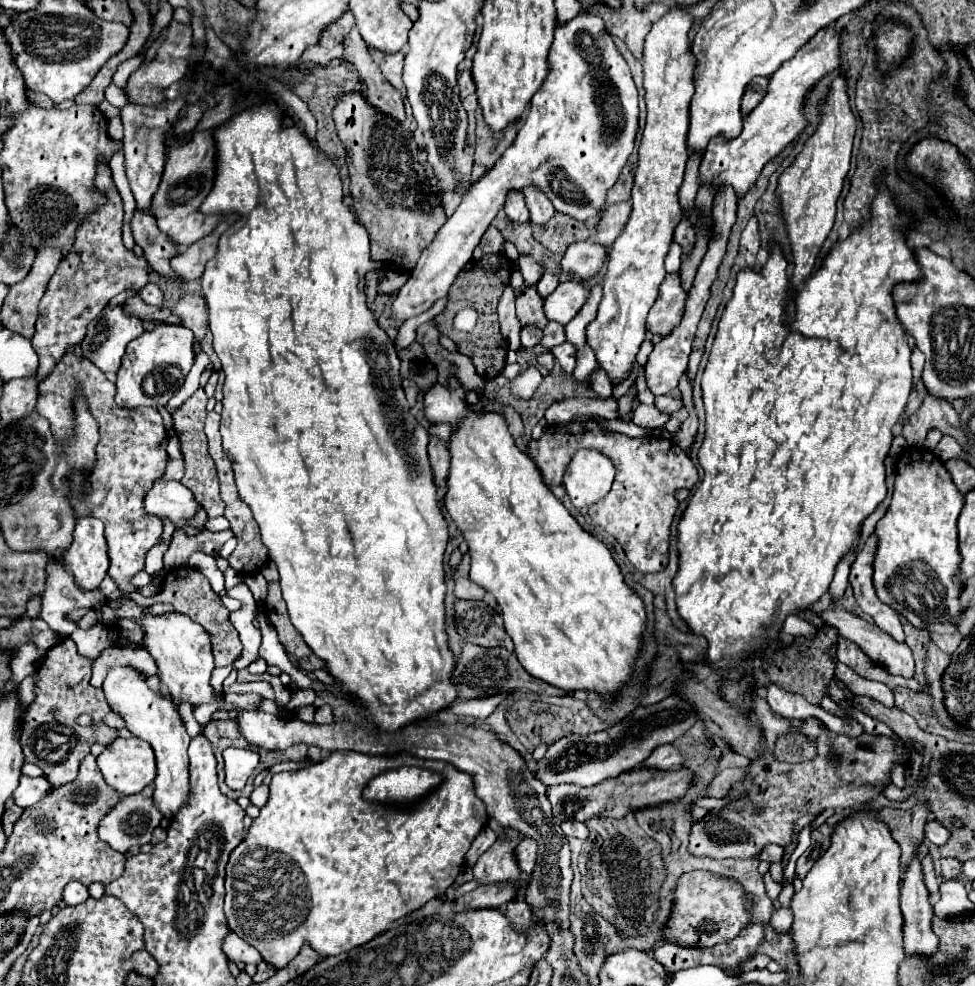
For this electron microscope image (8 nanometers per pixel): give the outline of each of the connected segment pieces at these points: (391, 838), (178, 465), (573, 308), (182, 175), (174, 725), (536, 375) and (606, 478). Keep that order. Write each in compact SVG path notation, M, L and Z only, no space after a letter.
M336 750L336 752L332 752L330 758L318 762L318 764L312 764L312 766L308 766L304 770L280 772L280 774L272 776L270 798L268 798L266 806L260 810L258 818L248 828L246 838L240 842L238 848L232 850L230 860L226 864L226 882L224 882L224 886L226 886L224 914L226 914L226 920L228 920L228 928L234 934L238 934L244 942L254 946L262 954L264 962L272 964L274 968L284 968L290 960L294 960L298 956L298 952L300 952L300 948L304 944L310 944L310 948L316 950L318 956L336 956L336 954L346 952L350 948L362 946L370 938L384 932L386 926L392 924L394 920L398 920L398 918L402 918L402 916L406 916L410 912L420 910L428 900L438 898L440 894L444 894L446 888L454 882L454 878L458 876L458 872L460 872L460 868L464 864L464 856L466 856L472 840L476 838L476 834L488 822L486 808L482 806L482 800L478 800L478 796L474 794L474 784L472 784L470 774L466 774L466 772L462 772L458 768L452 768L446 762L428 760L428 770L434 770L434 772L442 774L444 780L432 794L428 794L418 804L414 804L410 808L392 808L392 806L382 806L382 804L368 804L368 802L362 800L362 790L374 776L378 776L384 770L398 768L398 766L410 766L410 764L420 766L420 768L426 766L424 760L410 758L406 754L400 754L396 758L386 758L386 756L366 756L366 754L358 754L358 752L350 752L350 750L346 750L346 752Z
M168 459L164 478L167 480L181 481L185 473L183 459Z
M578 280L560 282L558 288L544 300L546 318L560 324L568 324L586 304L588 294L590 290L586 288L584 282L578 282Z
M214 128L204 130L204 132L194 132L194 136L192 136L192 140L188 144L168 150L162 182L158 186L158 192L154 194L152 214L154 214L156 222L158 222L158 228L164 234L168 234L178 246L190 246L190 244L194 244L196 240L208 236L222 222L224 216L220 216L220 214L202 214L198 210L198 206L202 204L202 200L206 198L206 194L210 194L210 186L214 186Z
M128 666L110 668L104 678L102 690L106 694L112 712L116 712L126 722L126 728L136 738L142 738L152 746L158 764L158 776L154 780L154 804L166 818L172 818L180 810L180 806L190 798L188 754L186 754L190 736L178 714L176 702L170 702L168 694L150 690L146 684L146 674Z
M528 368L522 374L512 378L510 390L518 400L530 400L534 396L534 392L538 390L540 382L542 382L542 374L536 368Z
M590 448L578 450L564 474L564 488L570 502L586 512L594 502L608 494L614 474L614 464L606 454Z

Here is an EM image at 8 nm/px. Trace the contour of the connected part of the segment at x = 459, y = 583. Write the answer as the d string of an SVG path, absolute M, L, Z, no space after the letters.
M466 552L454 572L454 582L456 582L454 594L456 594L456 598L464 598L464 600L482 600L486 590L482 590L478 584L470 582L468 570L470 570L470 554Z

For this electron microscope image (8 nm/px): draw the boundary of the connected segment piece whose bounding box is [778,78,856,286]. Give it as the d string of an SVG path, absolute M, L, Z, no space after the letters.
M836 78L832 82L830 96L820 106L820 114L822 114L822 122L818 130L804 144L804 150L794 160L794 164L786 168L778 180L778 198L782 202L786 230L792 242L792 256L796 258L796 272L792 278L794 286L802 284L804 278L810 276L814 270L814 262L818 258L822 242L832 230L834 214L836 214L836 200L850 168L856 118L848 104L844 78Z

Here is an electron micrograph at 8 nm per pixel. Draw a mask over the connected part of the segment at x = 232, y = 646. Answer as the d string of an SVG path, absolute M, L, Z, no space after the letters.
M182 566L182 568L174 568L166 574L166 578L162 580L162 590L150 598L144 598L142 594L134 592L132 598L142 604L142 606L152 606L156 602L170 602L174 606L176 612L186 614L188 618L192 618L194 622L198 622L200 626L204 626L204 630L208 630L210 634L210 642L212 642L212 650L214 650L214 662L216 666L228 666L232 664L236 658L240 658L242 654L242 642L238 638L238 632L234 630L234 626L230 624L230 612L228 608L222 604L220 596L212 590L208 578L198 572L196 568L190 566Z

